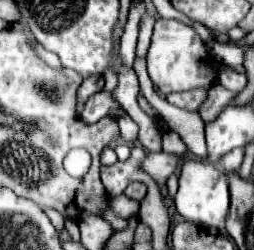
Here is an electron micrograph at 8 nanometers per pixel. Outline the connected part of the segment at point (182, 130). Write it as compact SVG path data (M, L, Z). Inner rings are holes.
M135 60L135 72L139 76L141 82L141 90L145 94L145 98L151 102L153 108L159 110L159 114L165 118L167 126L171 130L175 130L181 140L187 144L189 152L199 156L199 158L207 158L207 148L205 148L205 138L203 138L203 124L201 124L201 116L197 112L187 112L181 110L173 104L169 104L165 98L161 98L153 88L151 88L151 80L149 74L145 70L145 60Z

